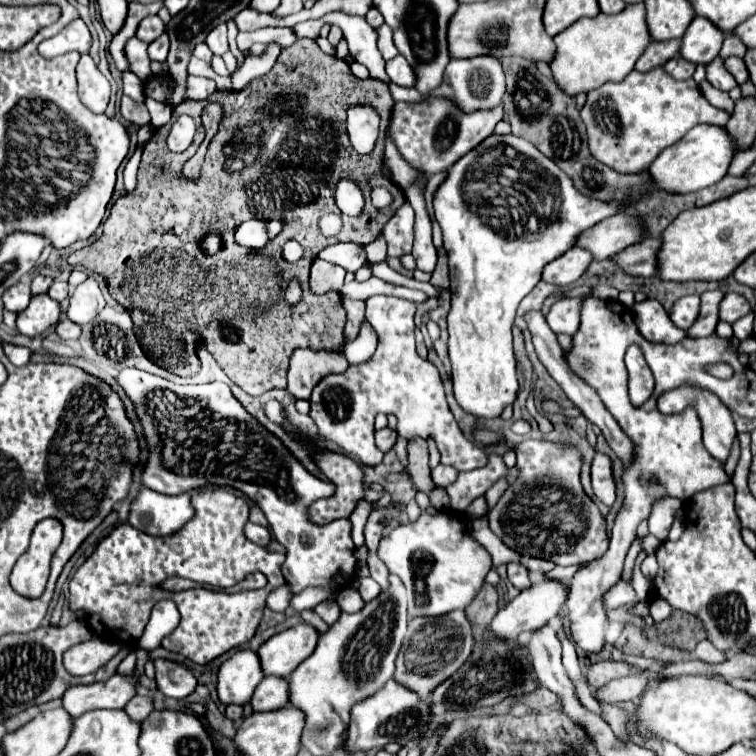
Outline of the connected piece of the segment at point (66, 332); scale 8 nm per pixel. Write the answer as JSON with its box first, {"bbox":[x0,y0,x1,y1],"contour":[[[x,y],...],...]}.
{"bbox":[56,319,80,339],"contour":[[[64,319],[56,325],[56,333],[60,339],[78,339],[80,337],[80,325],[70,321],[70,319]]]}

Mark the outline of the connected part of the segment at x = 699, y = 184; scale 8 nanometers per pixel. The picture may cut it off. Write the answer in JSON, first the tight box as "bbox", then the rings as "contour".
{"bbox":[648,125,736,195],"contour":[[[696,125],[678,143],[674,143],[672,147],[666,147],[654,159],[648,173],[650,173],[652,185],[658,191],[664,191],[670,195],[686,195],[686,193],[700,191],[704,187],[718,183],[726,175],[728,165],[734,159],[734,155],[736,155],[736,147],[724,127]]]}

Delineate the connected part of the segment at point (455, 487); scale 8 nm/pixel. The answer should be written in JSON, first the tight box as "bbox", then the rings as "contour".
{"bbox":[446,455,518,511],"contour":[[[490,455],[488,465],[484,465],[482,469],[460,473],[458,479],[446,487],[446,493],[450,495],[450,507],[454,511],[466,511],[466,507],[476,497],[484,495],[494,481],[498,481],[500,477],[514,477],[516,471],[518,471],[516,467],[506,469],[502,457]]]}

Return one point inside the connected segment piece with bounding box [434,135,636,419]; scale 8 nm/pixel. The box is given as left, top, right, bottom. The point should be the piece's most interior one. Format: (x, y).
(490, 274)

